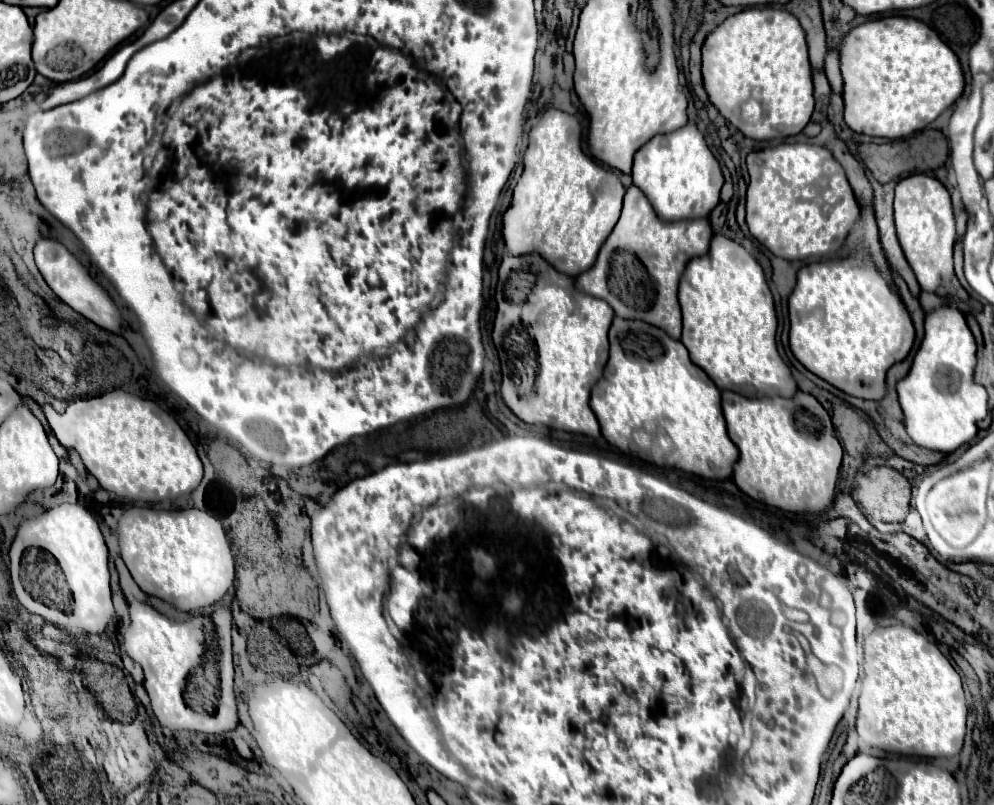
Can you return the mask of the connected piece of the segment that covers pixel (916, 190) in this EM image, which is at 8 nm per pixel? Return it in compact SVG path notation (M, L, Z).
M914 174L902 178L896 184L894 220L904 256L908 264L914 268L914 274L922 290L936 292L938 286L946 286L954 276L952 246L956 240L954 214L948 190L934 176Z

